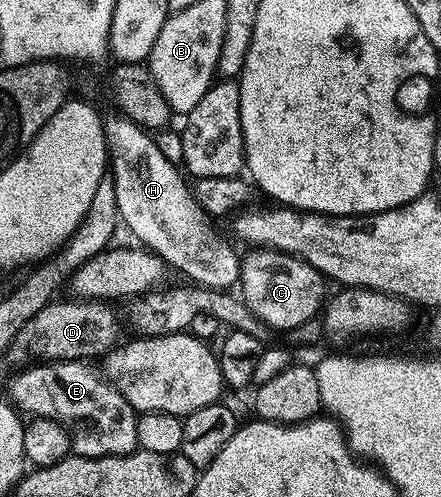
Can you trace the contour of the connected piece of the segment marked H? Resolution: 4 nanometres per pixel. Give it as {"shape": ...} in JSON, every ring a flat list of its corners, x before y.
{"shape":[[113,113,112,116,103,120,104,127,104,144,108,147,108,163,110,164,110,174,114,181,114,194,117,197,117,213,119,215,119,222,126,225,132,230,133,240,139,241,147,250,154,252,156,255,161,255,164,260,168,263,169,268,181,271,186,278,190,279,195,286,198,287,209,287,212,291,226,291,235,288,240,282,240,269,242,266,241,256,236,256,236,251,228,243,220,243,220,239,215,235,214,232,208,228,210,223,209,216,204,214,202,208,196,204,196,199,189,193,187,186,182,185,182,179,180,177,181,168,177,164,166,161,166,157,162,157,162,149,158,149,155,138,149,132,145,131,144,128,140,127,136,123,132,123,129,119,124,118,119,113]]}

